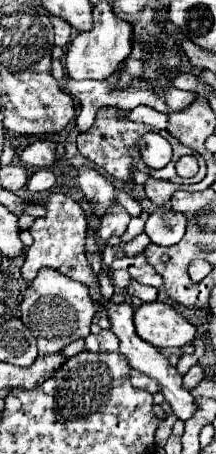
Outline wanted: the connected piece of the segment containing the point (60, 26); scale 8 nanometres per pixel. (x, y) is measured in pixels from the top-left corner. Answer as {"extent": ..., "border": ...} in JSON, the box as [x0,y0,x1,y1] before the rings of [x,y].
{"extent":[51,16,71,48],"border":[[[51,16],[51,22],[55,28],[55,46],[65,48],[71,40],[71,26],[63,18],[57,18],[57,16]]]}

